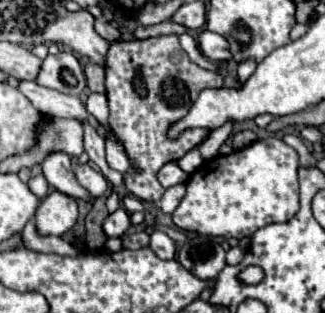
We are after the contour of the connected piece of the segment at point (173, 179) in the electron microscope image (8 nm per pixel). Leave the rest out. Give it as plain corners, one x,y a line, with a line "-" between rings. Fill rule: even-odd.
169,162
169,164
163,164
161,170
157,174
169,174
169,178
161,178
161,184
165,188
173,186
173,184
179,184
179,182
185,182
187,180
187,174
175,164
175,162

